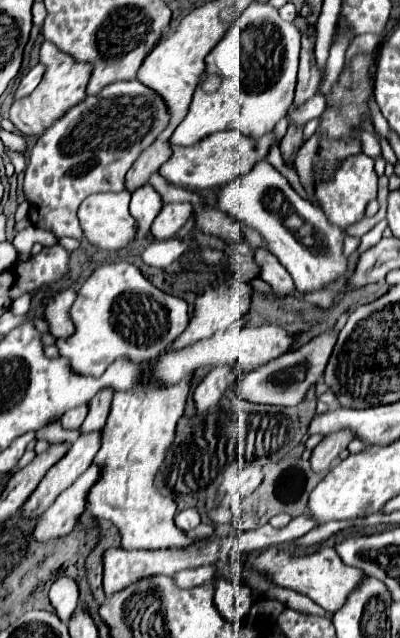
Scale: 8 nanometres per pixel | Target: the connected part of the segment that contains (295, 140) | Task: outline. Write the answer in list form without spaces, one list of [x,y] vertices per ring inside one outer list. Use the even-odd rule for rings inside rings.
[[[289,125],[285,137],[279,143],[279,149],[281,149],[281,153],[283,153],[285,159],[289,159],[289,155],[301,145],[301,137],[303,137],[303,131],[301,129],[295,129],[293,125]]]

